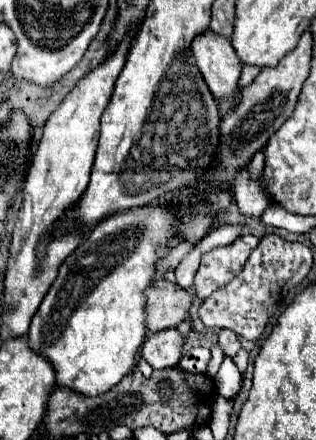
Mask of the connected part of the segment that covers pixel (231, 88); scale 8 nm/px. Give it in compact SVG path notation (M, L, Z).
M210 30L206 36L198 36L190 48L214 98L232 100L240 92L238 80L242 72L242 62L232 44Z

